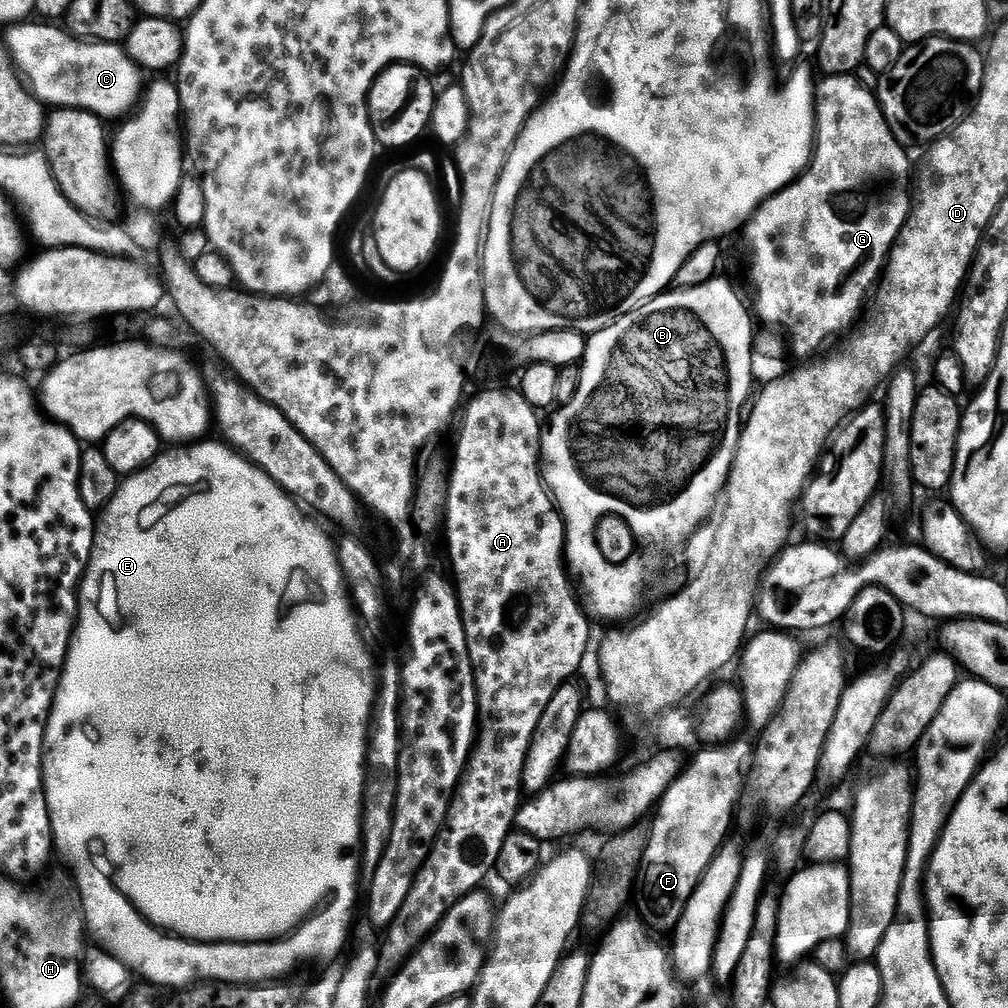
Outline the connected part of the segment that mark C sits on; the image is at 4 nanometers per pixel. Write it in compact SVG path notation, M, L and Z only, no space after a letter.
M16 22L5 32L4 39L11 61L27 82L38 101L52 108L78 108L92 112L102 120L123 117L136 102L134 87L138 84L139 69L127 56L127 51L117 43L83 41L71 36L63 27L48 22Z

